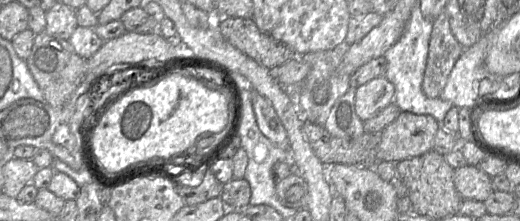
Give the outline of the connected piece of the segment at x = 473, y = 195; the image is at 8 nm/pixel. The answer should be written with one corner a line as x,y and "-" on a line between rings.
467,164
454,169
453,180
463,200
484,202
494,191
492,177
477,165

